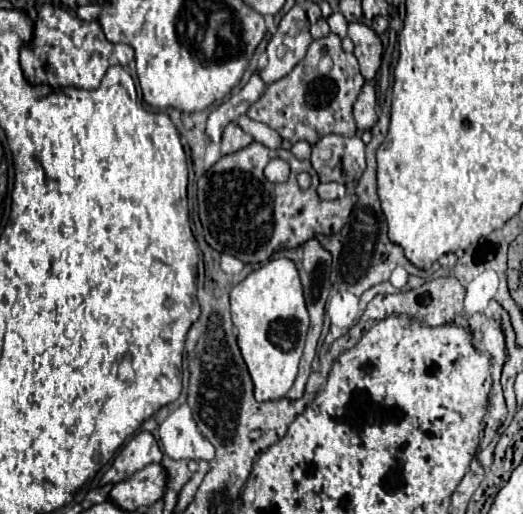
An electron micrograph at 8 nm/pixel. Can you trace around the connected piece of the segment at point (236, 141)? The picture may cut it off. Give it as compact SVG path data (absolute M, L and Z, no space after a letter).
M231 122L225 130L223 130L223 138L221 138L221 152L223 154L231 154L237 152L245 146L249 146L253 142L253 138L249 134L245 134L235 122Z

